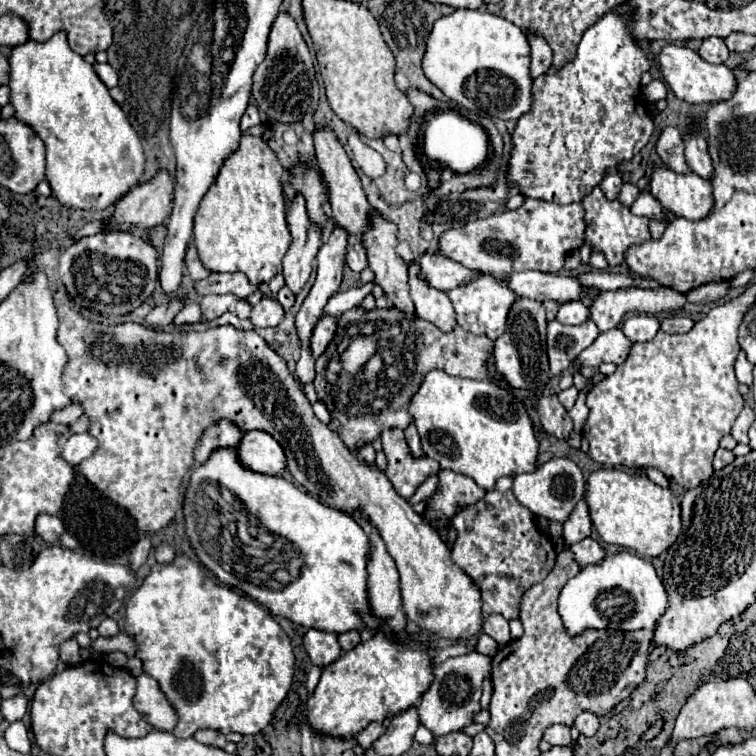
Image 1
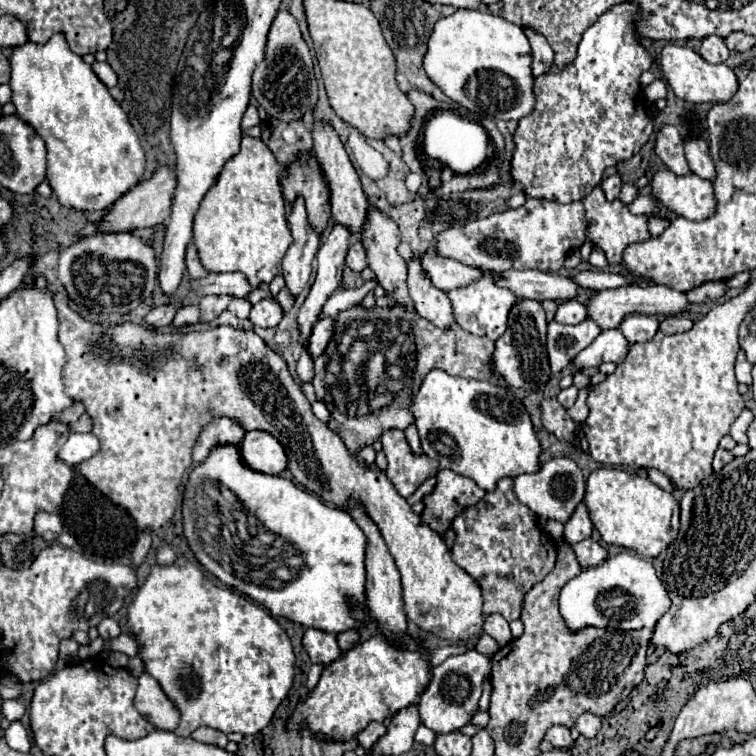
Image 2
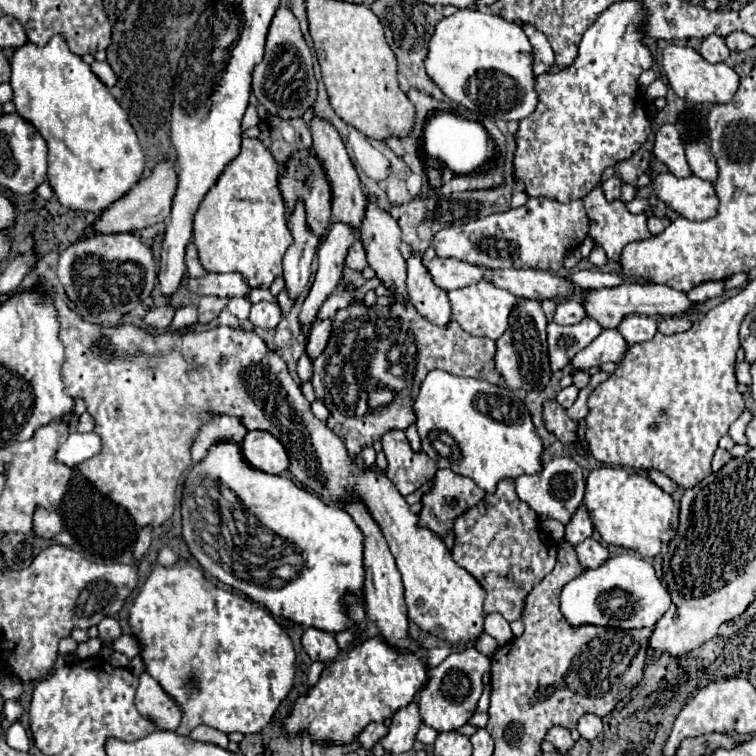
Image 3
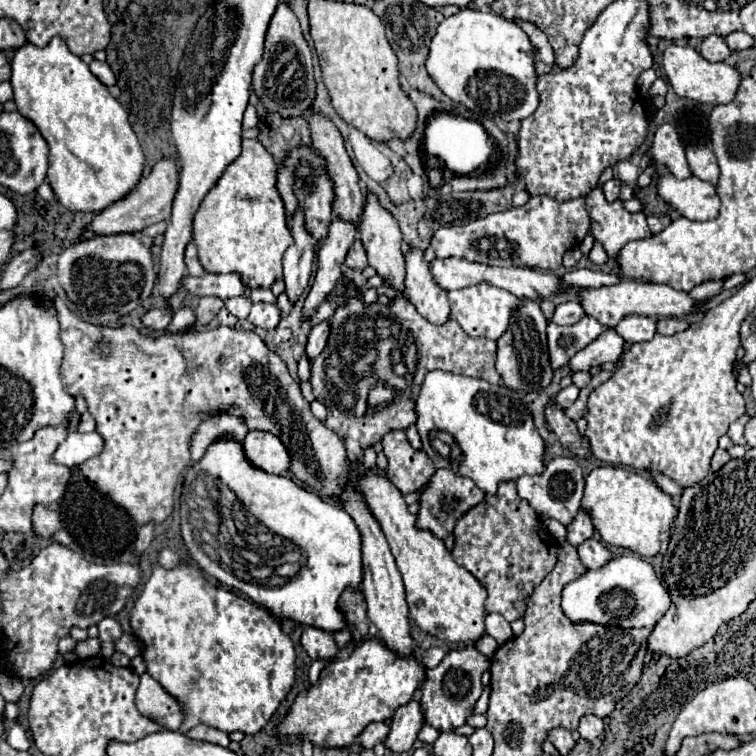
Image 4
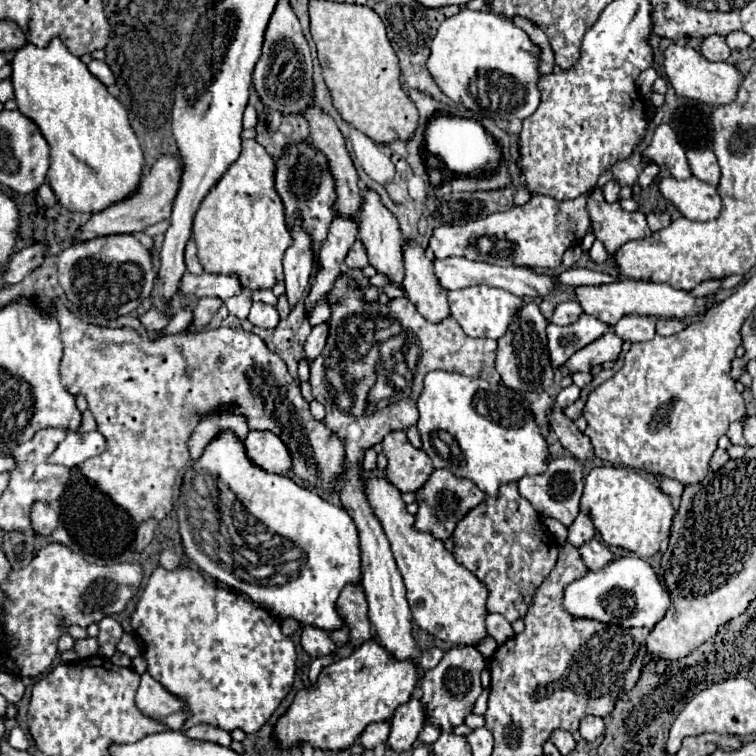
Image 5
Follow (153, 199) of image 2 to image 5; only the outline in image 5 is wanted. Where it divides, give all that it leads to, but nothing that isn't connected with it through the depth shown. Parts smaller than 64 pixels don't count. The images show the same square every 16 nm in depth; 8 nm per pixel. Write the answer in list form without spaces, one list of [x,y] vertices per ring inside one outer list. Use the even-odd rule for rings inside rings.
[[[162,156],[150,170],[148,176],[142,178],[140,186],[122,202],[116,202],[112,206],[108,206],[106,210],[98,212],[92,216],[90,222],[86,222],[80,228],[80,234],[76,238],[76,242],[82,240],[90,240],[96,236],[108,236],[108,234],[136,234],[142,232],[144,228],[160,222],[160,220],[168,220],[170,212],[172,212],[172,202],[174,196],[178,192],[178,184],[180,184],[180,164],[178,158],[174,156]]]

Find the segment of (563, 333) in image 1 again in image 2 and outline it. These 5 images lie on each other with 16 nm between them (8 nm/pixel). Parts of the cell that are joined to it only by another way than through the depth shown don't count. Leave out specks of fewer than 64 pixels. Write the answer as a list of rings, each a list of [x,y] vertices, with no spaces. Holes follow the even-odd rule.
[[[592,318],[576,326],[556,324],[554,320],[548,322],[548,358],[550,358],[550,370],[552,370],[550,376],[570,366],[572,360],[578,356],[578,352],[588,348],[598,334],[600,334],[600,328]]]

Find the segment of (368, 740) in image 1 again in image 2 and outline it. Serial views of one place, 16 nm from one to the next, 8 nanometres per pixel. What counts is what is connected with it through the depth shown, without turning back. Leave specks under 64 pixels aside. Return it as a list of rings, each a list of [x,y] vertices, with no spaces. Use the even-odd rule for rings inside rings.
[[[370,722],[358,736],[356,736],[356,740],[358,740],[358,744],[362,746],[362,748],[372,748],[374,746],[374,742],[382,736],[386,732],[386,726],[384,724],[380,724],[380,722]]]

